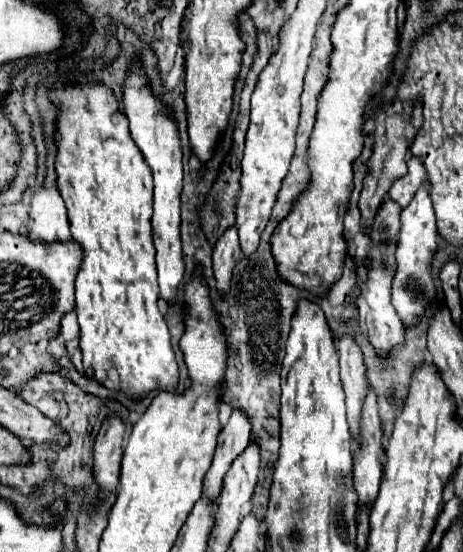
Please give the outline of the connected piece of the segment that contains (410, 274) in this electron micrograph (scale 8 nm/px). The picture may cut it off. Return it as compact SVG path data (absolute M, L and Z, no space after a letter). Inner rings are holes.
M428 180L422 182L412 202L402 210L402 230L398 234L398 270L392 284L392 304L406 326L416 324L416 318L424 312L424 306L434 298L434 282L430 276L430 262L438 248L436 242L436 218L432 200L428 196Z

